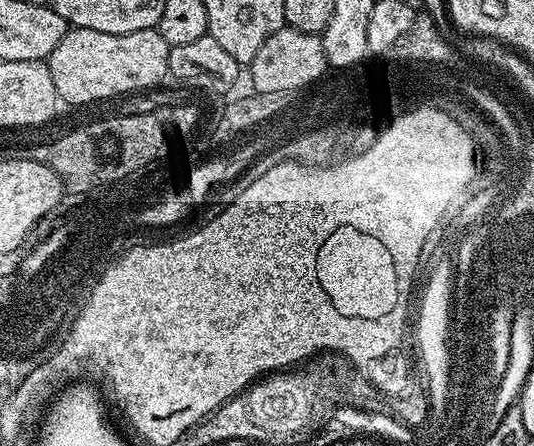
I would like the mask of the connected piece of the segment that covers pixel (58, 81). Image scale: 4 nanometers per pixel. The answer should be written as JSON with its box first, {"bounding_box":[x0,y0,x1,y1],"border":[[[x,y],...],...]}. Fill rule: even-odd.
{"bounding_box":[47,28,169,106],"border":[[[70,28],[63,40],[55,44],[55,52],[49,54],[47,65],[58,99],[73,106],[85,106],[116,94],[149,90],[159,85],[169,74],[169,48],[167,40],[163,40],[155,28],[126,34]]]}

